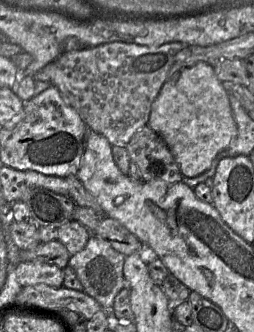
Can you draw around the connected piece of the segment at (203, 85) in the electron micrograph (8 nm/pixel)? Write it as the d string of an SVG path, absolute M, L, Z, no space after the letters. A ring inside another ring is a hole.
M205 62L179 70L164 83L152 103L147 126L161 136L183 176L189 178L205 173L238 133L229 95L213 65Z

